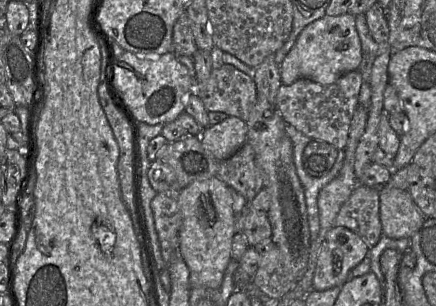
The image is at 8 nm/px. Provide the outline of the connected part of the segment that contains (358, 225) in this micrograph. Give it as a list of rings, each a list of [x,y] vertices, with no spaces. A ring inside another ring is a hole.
[[[359,183],[342,205],[334,221],[334,226],[348,228],[359,235],[370,249],[374,247],[383,235],[380,220],[380,188],[368,187]]]

